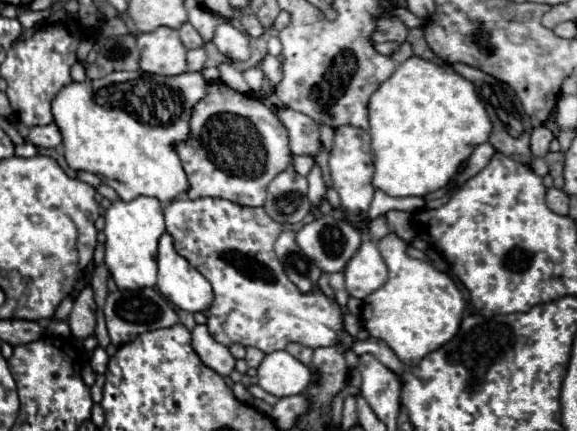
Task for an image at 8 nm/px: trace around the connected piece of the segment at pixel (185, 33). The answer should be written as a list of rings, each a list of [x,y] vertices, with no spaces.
[[[183,23],[183,25],[179,27],[179,37],[181,37],[181,41],[183,41],[183,45],[185,45],[187,49],[203,47],[203,39],[201,39],[201,35],[193,29],[191,23]]]

